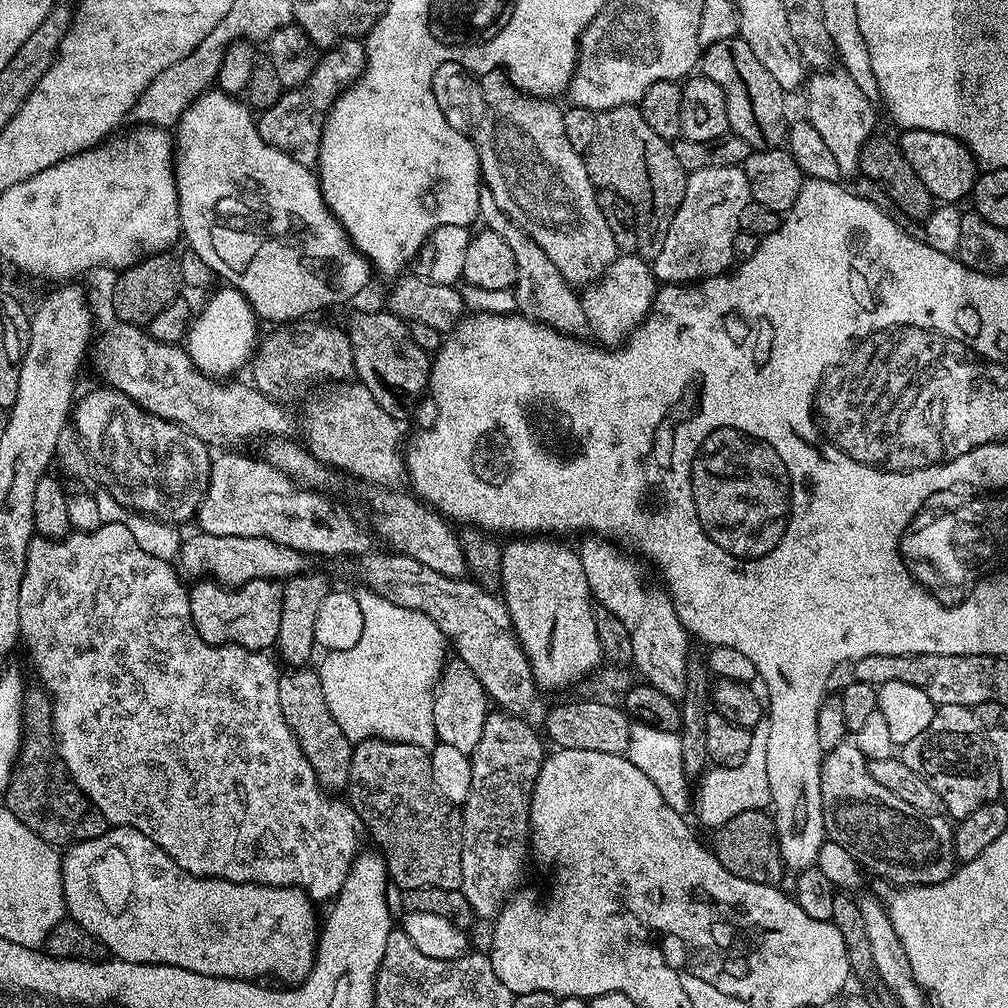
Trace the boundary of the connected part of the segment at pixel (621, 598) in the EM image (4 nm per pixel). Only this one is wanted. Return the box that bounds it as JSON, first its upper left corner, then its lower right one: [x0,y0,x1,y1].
[578,534,690,702]

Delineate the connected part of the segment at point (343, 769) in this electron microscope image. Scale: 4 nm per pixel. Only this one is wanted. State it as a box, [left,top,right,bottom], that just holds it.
[278,666,354,794]

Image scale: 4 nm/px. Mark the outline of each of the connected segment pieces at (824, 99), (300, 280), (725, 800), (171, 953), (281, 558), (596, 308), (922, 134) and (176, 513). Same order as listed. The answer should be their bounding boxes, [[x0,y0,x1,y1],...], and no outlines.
[[806,70,877,174],[174,90,374,322],[694,722,770,830],[60,826,318,986],[178,531,305,588],[582,254,658,345],[898,128,978,202],[74,386,214,526]]

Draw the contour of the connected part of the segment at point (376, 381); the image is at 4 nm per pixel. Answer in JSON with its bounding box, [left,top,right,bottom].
[346,312,430,418]

